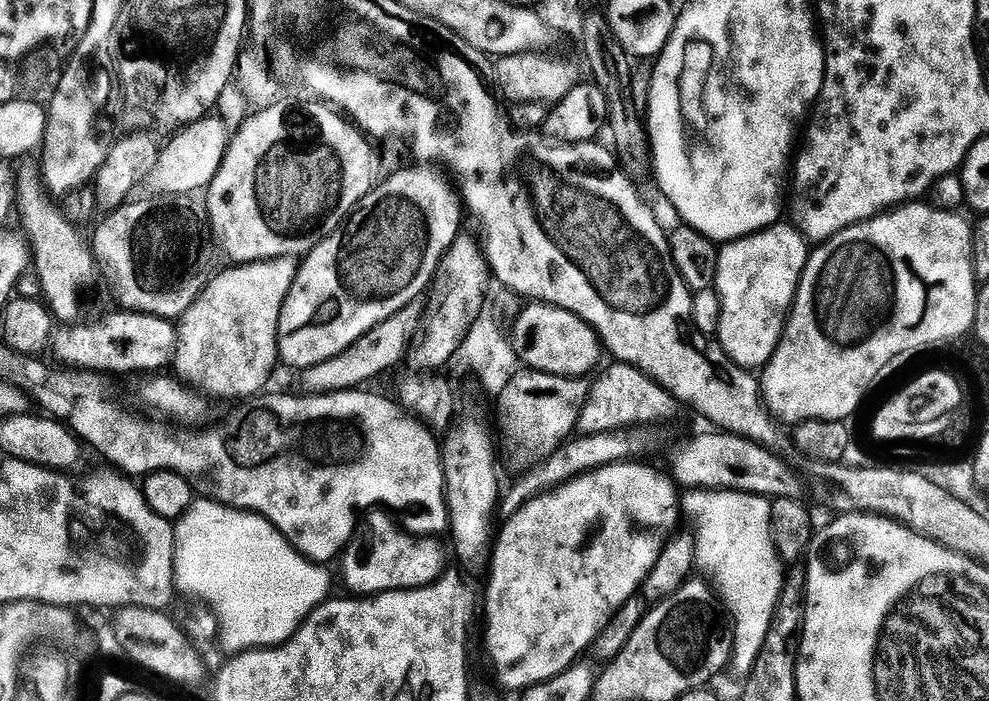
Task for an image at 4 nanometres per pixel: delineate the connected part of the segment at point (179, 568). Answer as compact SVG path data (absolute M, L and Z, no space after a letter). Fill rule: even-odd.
M212 498L197 499L190 511L181 516L179 520L175 521L174 531L176 533L176 586L181 593L189 592L192 596L197 596L200 600L205 600L211 611L214 613L218 626L225 631L225 640L227 645L232 648L245 649L247 647L254 647L257 650L262 648L271 648L275 645L284 643L295 634L298 625L308 619L308 615L319 608L325 600L329 599L330 592L328 592L328 571L327 567L319 564L313 564L312 561L307 560L306 557L300 555L295 548L292 547L290 541L275 528L275 526L264 519L263 516L256 515L255 512L245 512L239 508L229 508L227 504L217 502Z

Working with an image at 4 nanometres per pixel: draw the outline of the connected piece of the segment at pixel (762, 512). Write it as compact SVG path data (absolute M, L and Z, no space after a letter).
M704 490L693 496L696 497L692 500L692 512L700 523L695 533L695 563L699 571L709 572L712 575L711 583L730 613L731 621L734 623L730 672L733 672L740 682L744 682L752 675L757 662L761 660L785 582L785 573L782 570L780 572L782 561L776 552L772 537L772 505L767 495L756 492Z

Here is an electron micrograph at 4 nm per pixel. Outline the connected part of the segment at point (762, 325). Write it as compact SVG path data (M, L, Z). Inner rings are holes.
M777 222L770 228L753 232L750 236L742 236L739 240L725 243L720 248L715 286L722 302L718 343L740 368L763 369L776 352L776 347L780 345L780 340L784 336L788 314L796 300L796 291L809 255L810 244L804 233L788 222Z

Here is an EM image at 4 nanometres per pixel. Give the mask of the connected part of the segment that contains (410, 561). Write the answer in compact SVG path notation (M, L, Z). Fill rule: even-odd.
M376 516L373 523L378 534L376 540L373 540L372 549L369 552L362 552L359 540L353 539L344 549L342 559L339 561L344 584L352 591L349 593L360 598L371 598L379 596L382 592L406 592L414 588L425 588L427 584L434 583L445 571L444 548L441 545L434 542L412 544L411 540L395 535L391 525L380 516Z

